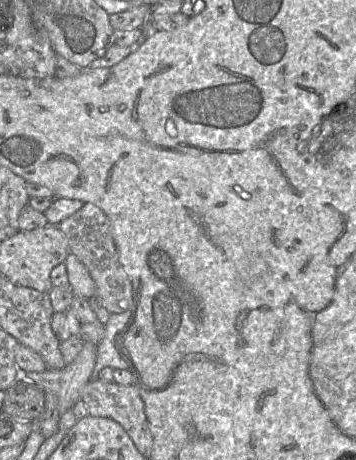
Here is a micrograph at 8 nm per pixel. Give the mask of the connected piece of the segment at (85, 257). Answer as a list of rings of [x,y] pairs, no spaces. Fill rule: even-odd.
[[[85,203],[81,209],[57,225],[68,240],[69,251],[85,265],[96,285],[96,299],[112,314],[131,310],[133,306],[132,283],[120,260],[110,220],[102,209]]]

